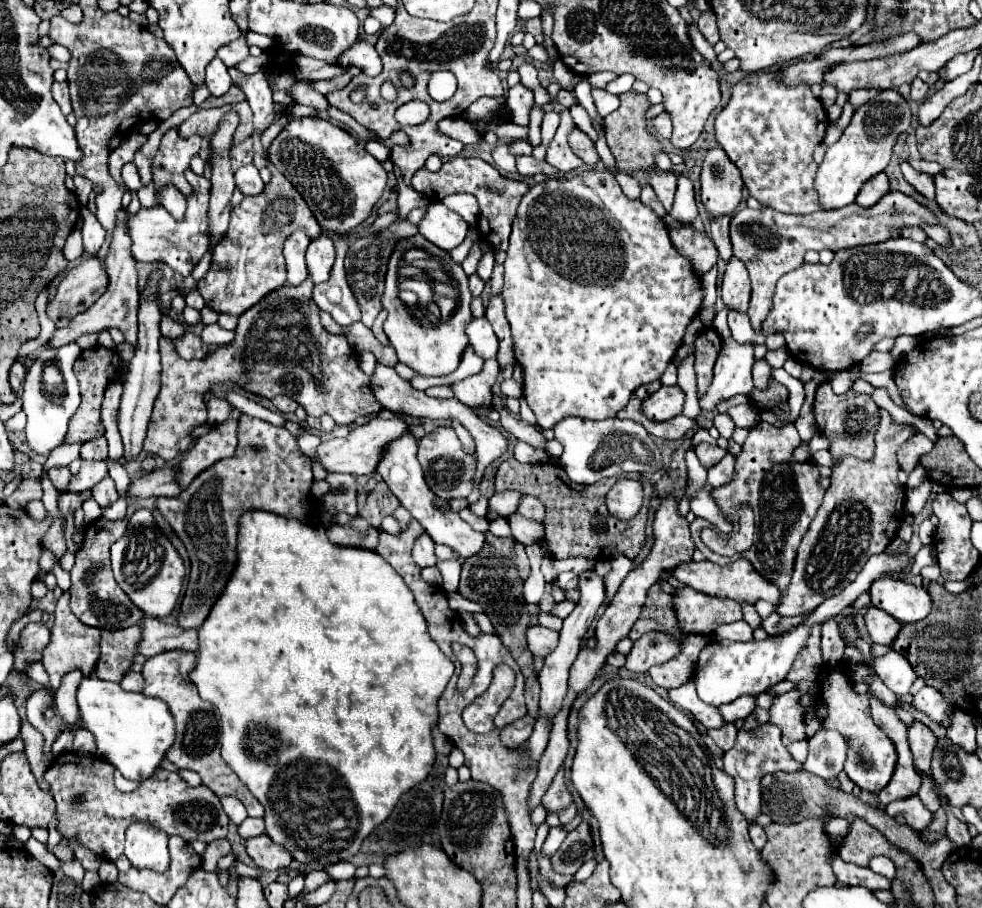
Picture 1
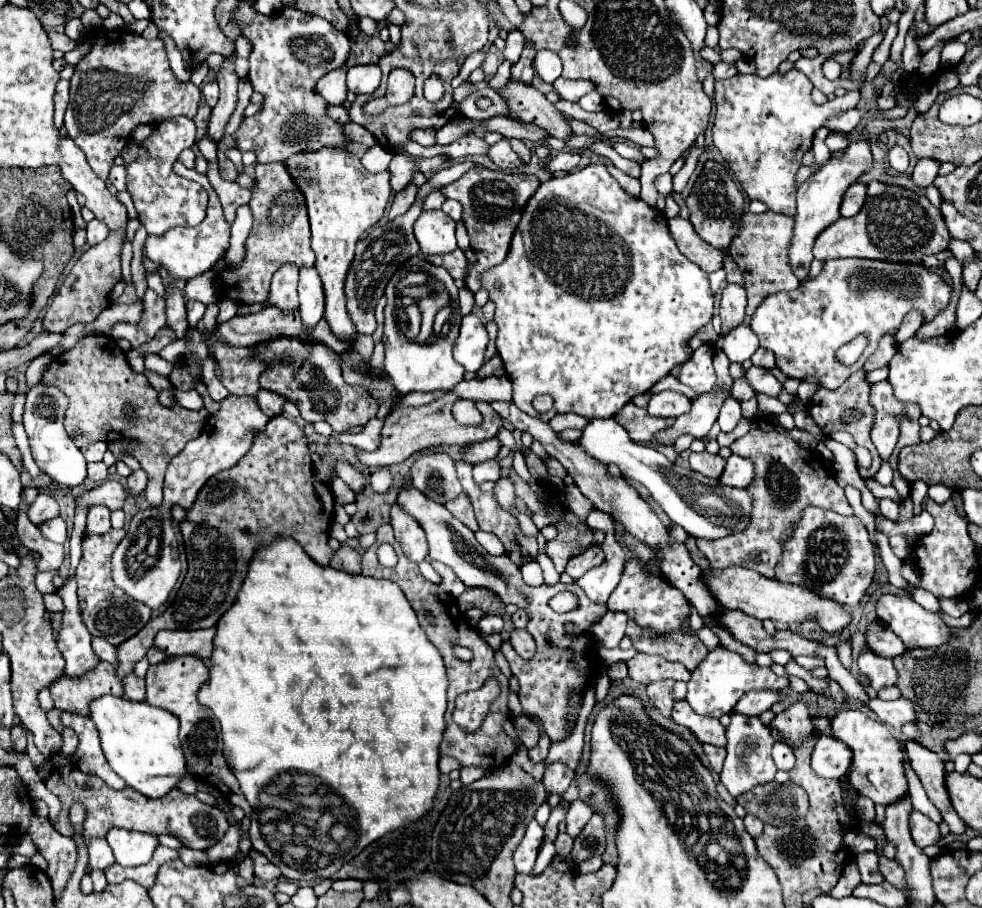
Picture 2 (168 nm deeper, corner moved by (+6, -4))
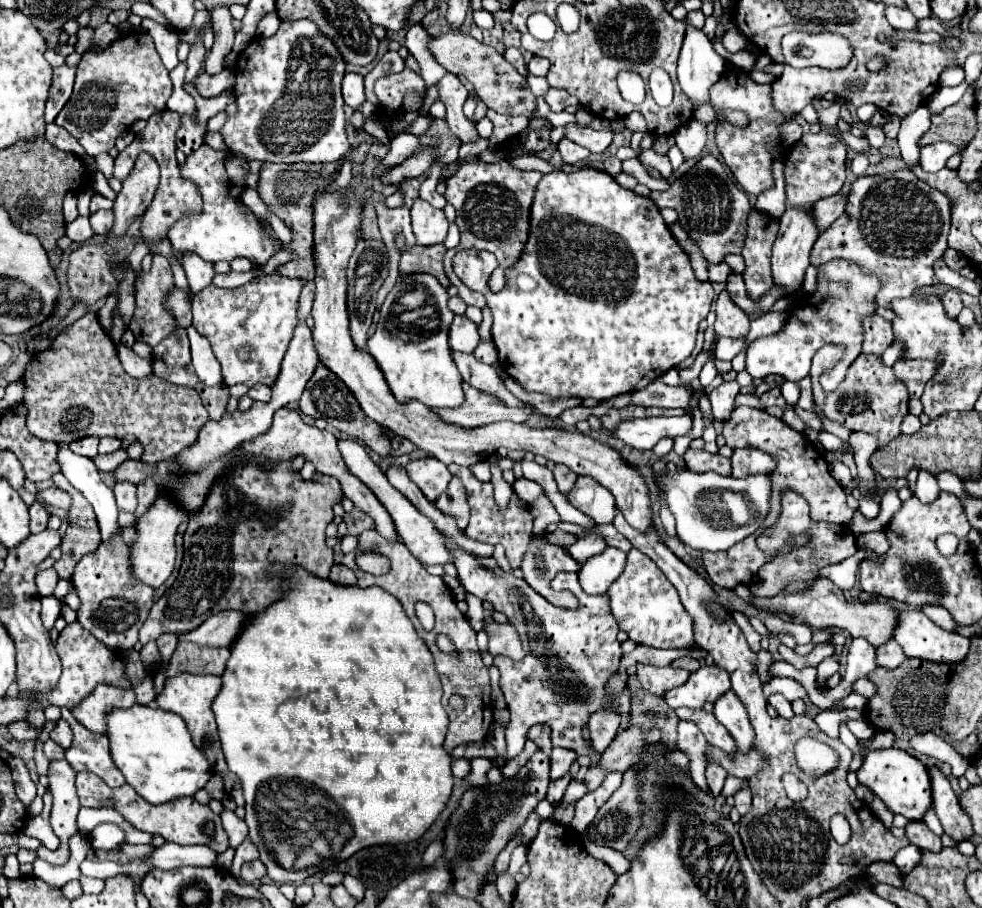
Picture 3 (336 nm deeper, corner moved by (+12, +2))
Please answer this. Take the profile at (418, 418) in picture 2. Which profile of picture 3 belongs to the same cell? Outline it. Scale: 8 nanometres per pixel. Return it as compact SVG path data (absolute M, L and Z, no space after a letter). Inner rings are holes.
M463 383L463 393L465 393L463 405L449 407L449 409L433 409L433 413L441 421L447 421L465 429L475 429L475 427L489 425L495 421L523 423L531 415L531 413L523 413L523 409L507 409L499 405L495 397L487 397L485 393L479 393L467 383Z

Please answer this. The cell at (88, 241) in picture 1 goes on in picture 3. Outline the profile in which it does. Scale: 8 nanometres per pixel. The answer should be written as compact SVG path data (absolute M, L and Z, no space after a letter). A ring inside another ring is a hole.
M111 209L109 211L97 211L93 215L89 215L89 221L91 221L91 227L95 233L99 235L105 235L107 229L111 229L111 221L113 221L113 213Z

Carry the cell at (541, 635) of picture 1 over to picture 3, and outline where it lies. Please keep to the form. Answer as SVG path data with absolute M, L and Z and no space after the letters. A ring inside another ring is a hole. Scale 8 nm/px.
M489 623L483 627L489 635L489 653L491 655L507 655L511 659L523 659L525 651L521 645L521 637L511 623Z

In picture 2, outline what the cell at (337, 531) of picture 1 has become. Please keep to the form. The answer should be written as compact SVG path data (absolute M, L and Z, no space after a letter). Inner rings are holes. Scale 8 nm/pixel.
M341 545L337 551L335 551L335 557L331 559L331 565L335 569L341 569L349 575L359 575L361 573L361 555L347 547L347 545Z

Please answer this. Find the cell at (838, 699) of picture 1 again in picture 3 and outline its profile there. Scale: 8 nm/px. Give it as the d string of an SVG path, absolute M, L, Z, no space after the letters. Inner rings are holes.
M897 747L879 749L879 751L869 749L869 753L863 755L857 779L861 785L869 787L893 813L901 813L909 821L923 819L925 811L931 807L931 783L927 779L925 765L907 751L901 751Z

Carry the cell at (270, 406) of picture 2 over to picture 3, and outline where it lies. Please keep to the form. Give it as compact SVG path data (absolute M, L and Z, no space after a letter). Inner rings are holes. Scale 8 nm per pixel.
M257 383L255 387L249 389L247 395L251 399L255 399L255 401L269 401L271 399L271 387L269 385L263 385L263 383Z

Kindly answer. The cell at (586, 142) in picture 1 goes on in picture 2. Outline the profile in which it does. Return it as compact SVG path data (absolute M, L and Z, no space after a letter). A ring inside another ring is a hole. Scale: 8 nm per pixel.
M509 79L507 85L499 91L499 95L519 121L543 127L561 141L567 141L573 135L569 121L533 85Z

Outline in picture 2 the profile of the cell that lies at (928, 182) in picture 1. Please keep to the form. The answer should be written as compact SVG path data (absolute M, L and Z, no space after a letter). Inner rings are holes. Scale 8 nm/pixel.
M919 159L915 169L913 169L913 181L919 185L919 187L927 187L935 181L935 177L939 175L939 167L941 163L937 163L935 159Z

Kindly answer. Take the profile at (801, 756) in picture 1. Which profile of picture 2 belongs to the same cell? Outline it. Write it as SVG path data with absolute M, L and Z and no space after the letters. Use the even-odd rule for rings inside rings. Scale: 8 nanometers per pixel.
M775 743L773 745L773 761L775 761L777 769L791 771L791 767L795 765L795 757L793 757L791 747L787 747L785 743Z

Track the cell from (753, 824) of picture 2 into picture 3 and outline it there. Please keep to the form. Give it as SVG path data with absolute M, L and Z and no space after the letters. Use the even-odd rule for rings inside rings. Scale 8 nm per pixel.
M747 785L741 791L737 791L733 797L735 797L735 809L739 811L739 815L745 815L747 811L751 811L751 791Z

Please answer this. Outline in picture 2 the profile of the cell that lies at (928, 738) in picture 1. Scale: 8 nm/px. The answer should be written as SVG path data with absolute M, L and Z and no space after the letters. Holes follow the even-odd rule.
M915 741L907 743L907 755L911 761L913 771L921 779L931 803L941 811L945 823L949 825L953 835L965 833L965 823L961 823L961 817L953 811L953 805L949 803L949 793L945 791L945 763L939 759L937 753L921 747Z

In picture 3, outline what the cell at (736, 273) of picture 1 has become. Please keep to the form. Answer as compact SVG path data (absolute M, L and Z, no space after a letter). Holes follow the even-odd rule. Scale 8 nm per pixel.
M721 291L715 301L715 335L721 337L741 337L749 331L749 317L747 313L735 305L727 291Z

